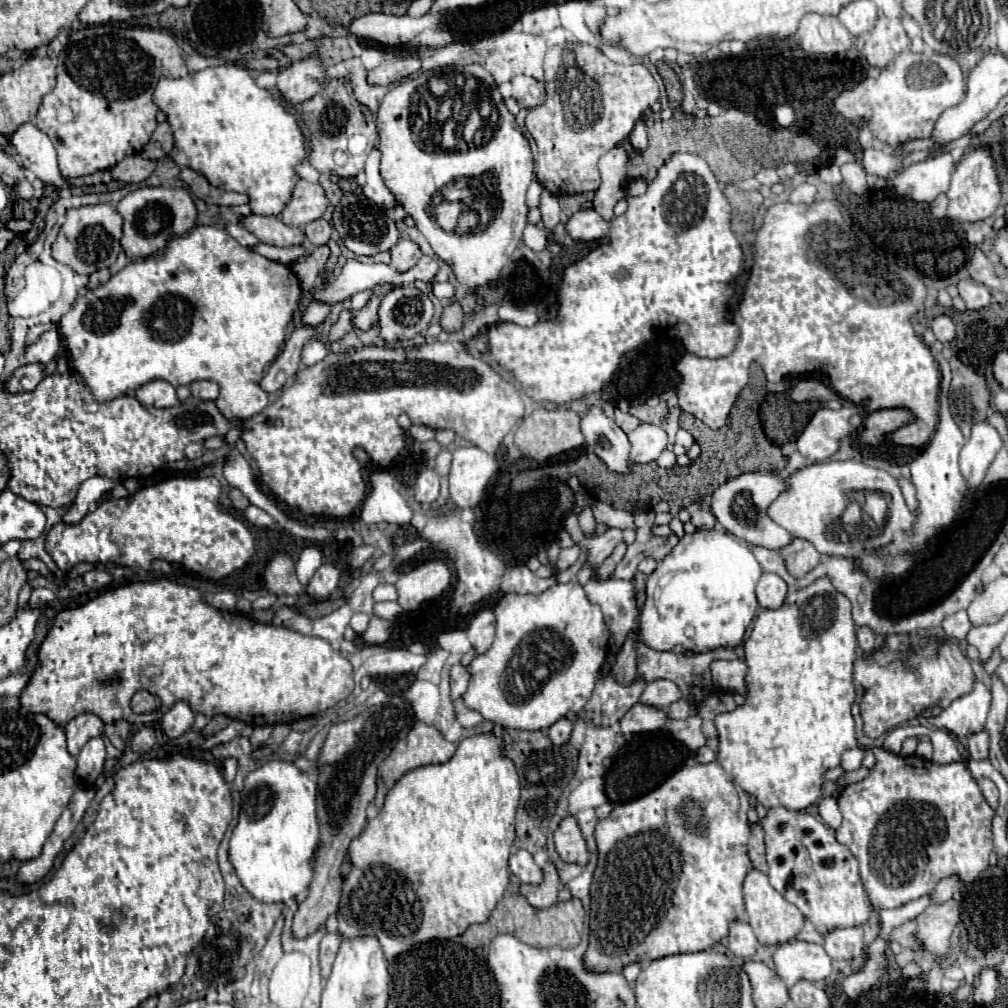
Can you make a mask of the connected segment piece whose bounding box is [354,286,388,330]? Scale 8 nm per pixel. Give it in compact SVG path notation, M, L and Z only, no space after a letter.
M376 286L376 288L374 288L374 292L376 292L374 300L372 300L372 302L370 302L370 304L368 304L364 310L360 310L360 312L356 314L354 324L356 324L358 328L368 330L372 324L376 324L376 322L378 322L376 312L378 312L378 304L380 304L380 298L382 298L382 290L386 292L386 290L388 290L388 286Z

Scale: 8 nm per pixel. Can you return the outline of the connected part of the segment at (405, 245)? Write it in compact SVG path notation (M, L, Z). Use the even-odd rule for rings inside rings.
M402 238L394 246L394 250L390 250L390 254L392 254L392 266L398 270L406 270L418 262L418 258L422 256L422 250L414 240Z

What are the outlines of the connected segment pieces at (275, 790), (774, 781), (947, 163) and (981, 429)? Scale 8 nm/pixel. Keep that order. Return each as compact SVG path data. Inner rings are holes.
M270 760L246 776L240 818L230 838L230 862L256 900L284 902L308 888L320 844L316 788L316 782L292 760Z
M820 578L816 580L812 586L808 588L802 588L802 590L796 590L796 592L790 592L786 596L786 602L784 606L776 608L776 610L762 610L754 622L754 628L752 628L752 634L750 638L744 642L744 652L746 652L746 664L748 664L748 676L746 676L746 682L748 682L748 696L746 696L746 702L742 706L738 706L734 712L728 712L728 714L720 714L716 716L714 724L718 728L718 734L720 734L720 752L716 756L716 760L722 764L722 768L734 778L734 782L748 794L756 796L756 800L760 804L764 804L766 808L774 808L774 806L784 806L788 810L804 810L808 808L810 804L814 804L822 794L820 794L820 788L822 788L822 774L824 770L828 768L834 768L840 764L840 756L844 754L844 750L850 750L850 748L856 748L858 742L856 742L856 730L854 730L854 720L852 720L852 714L850 714L850 708L854 704L854 684L852 684L852 662L854 662L854 656L856 656L856 624L852 620L852 604L850 600L846 600L846 596L842 596L832 584L830 584L830 578ZM824 706L830 706L830 716L826 716L824 712ZM824 720L830 720L830 736L828 732L820 732L820 730L828 730L828 726L820 724Z
M950 152L928 156L908 166L900 176L890 180L890 186L916 202L932 202L938 194L948 190L954 160Z
M988 422L972 426L972 436L960 452L960 470L970 488L978 488L982 484L982 478L1002 444L998 430Z

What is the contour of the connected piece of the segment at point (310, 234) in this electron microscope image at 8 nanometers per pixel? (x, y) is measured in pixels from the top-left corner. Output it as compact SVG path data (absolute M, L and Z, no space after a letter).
M318 218L318 220L304 226L304 234L314 246L320 246L320 244L326 244L330 240L332 226L324 218Z

